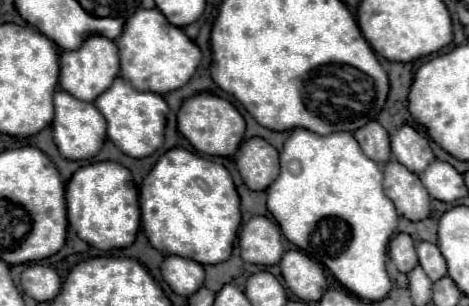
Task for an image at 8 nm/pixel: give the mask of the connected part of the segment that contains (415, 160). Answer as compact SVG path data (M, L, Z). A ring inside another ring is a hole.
M402 125L390 137L390 151L394 159L406 165L412 173L422 173L422 169L436 159L430 149L430 141L410 125Z

